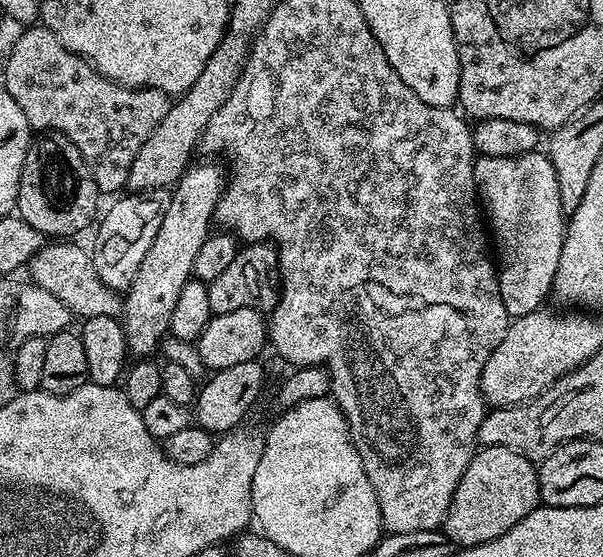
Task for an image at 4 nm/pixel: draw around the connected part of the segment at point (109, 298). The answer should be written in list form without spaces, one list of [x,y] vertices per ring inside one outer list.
[[[51,241],[41,247],[39,253],[27,264],[31,281],[59,298],[76,318],[79,316],[79,319],[87,320],[99,316],[120,316],[123,311],[122,296],[103,285],[95,269],[92,254],[75,243],[77,242]]]

